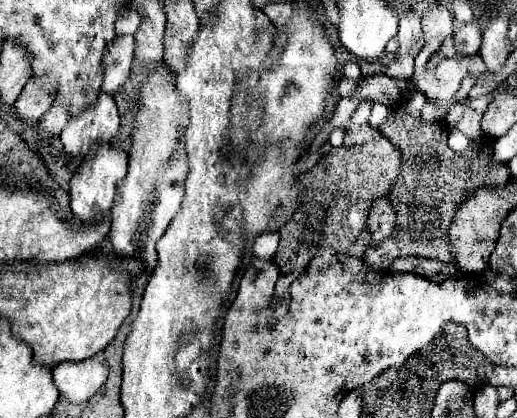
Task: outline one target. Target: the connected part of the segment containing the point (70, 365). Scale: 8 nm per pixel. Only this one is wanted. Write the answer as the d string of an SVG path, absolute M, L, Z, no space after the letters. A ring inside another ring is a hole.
M98 358L60 362L56 368L52 368L56 388L70 402L88 402L108 380L108 372L108 364Z

